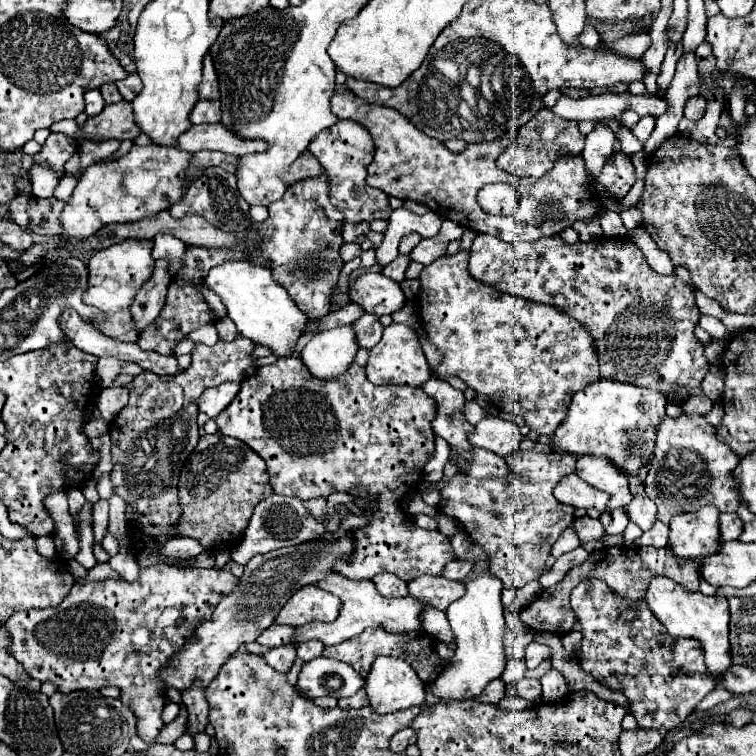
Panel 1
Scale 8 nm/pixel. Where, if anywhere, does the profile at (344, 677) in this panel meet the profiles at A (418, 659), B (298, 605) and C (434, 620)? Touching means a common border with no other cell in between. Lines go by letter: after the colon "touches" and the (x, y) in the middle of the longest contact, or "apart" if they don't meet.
A: touches (346, 663)
B: apart
C: apart

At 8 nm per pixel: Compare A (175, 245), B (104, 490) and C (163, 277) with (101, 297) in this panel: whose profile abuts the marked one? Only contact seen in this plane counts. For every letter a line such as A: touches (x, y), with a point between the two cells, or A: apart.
A: touches (151, 251)
B: apart
C: touches (135, 295)

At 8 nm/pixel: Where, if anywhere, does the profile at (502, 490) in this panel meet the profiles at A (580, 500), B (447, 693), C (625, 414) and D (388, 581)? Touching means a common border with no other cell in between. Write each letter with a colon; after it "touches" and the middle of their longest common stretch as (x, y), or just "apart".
A: touches (558, 499)
B: touches (496, 577)
C: touches (562, 452)
D: apart

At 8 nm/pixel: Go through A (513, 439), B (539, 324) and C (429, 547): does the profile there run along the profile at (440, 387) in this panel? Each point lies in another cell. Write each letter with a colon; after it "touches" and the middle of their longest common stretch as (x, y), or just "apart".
A: touches (468, 438)
B: touches (438, 376)
C: touches (435, 408)

